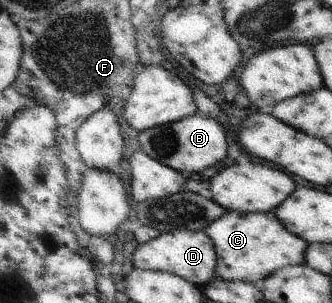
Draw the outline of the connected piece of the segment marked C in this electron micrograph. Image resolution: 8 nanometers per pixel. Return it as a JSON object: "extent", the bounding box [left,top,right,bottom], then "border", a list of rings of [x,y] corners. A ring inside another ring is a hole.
{"extent":[204,211,306,285],"border":[[[226,211],[218,220],[204,228],[214,244],[216,253],[215,276],[226,281],[244,281],[259,285],[276,270],[288,265],[305,264],[306,242],[300,236],[288,232],[287,228],[270,213],[243,213]]]}

